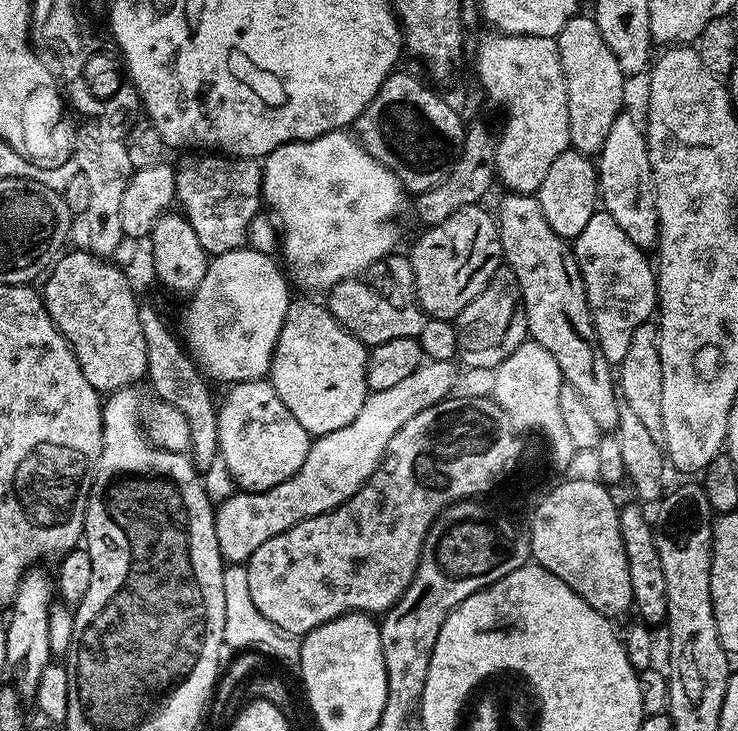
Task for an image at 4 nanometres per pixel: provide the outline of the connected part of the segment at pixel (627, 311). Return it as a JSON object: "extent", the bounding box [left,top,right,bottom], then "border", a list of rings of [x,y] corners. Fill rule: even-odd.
{"extent":[574,210,658,366],"border":[[[598,210],[586,222],[574,241],[576,261],[582,274],[588,308],[598,334],[598,346],[609,364],[618,366],[630,350],[630,337],[638,326],[649,323],[658,308],[654,264],[647,260],[645,249],[634,246],[610,214]]]}

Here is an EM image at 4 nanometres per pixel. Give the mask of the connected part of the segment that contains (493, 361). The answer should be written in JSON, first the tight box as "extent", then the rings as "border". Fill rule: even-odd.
{"extent":[455,266,529,370],"border":[[[506,266],[500,267],[486,282],[482,294],[462,310],[455,318],[456,333],[458,334],[458,350],[456,360],[468,368],[488,368],[494,370],[503,360],[510,358],[518,346],[529,339],[526,306],[520,296],[518,274]]]}

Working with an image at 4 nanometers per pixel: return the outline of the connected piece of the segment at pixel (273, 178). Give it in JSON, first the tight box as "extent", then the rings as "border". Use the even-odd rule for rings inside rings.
{"extent":[262,130,406,294],"border":[[[337,130],[335,132],[327,132],[313,140],[295,140],[289,144],[283,144],[263,157],[262,167],[264,169],[264,190],[262,200],[265,205],[272,207],[271,215],[274,217],[275,223],[278,225],[280,233],[280,247],[282,249],[283,263],[292,267],[290,276],[293,281],[296,280],[304,288],[313,288],[321,294],[327,293],[343,282],[343,280],[355,280],[361,274],[367,272],[371,264],[377,264],[385,256],[393,255],[397,251],[396,248],[400,244],[400,228],[392,219],[400,212],[400,207],[404,204],[404,196],[406,197],[406,189],[400,180],[390,169],[382,166],[382,162],[378,162],[378,158],[374,158],[364,147],[360,145],[359,139],[351,131]]]}

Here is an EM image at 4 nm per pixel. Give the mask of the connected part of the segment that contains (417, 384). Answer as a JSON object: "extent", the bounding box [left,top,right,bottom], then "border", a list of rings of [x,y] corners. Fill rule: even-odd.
{"extent":[216,360,457,565],"border":[[[428,360],[420,365],[410,378],[402,378],[402,382],[397,382],[395,386],[390,386],[390,390],[378,390],[369,392],[362,410],[358,410],[358,418],[350,422],[350,426],[342,426],[342,430],[334,430],[325,436],[315,437],[310,446],[310,454],[306,454],[306,462],[302,462],[302,470],[294,474],[286,482],[274,486],[265,492],[246,492],[237,491],[235,494],[219,501],[216,513],[216,533],[218,534],[218,546],[220,554],[229,565],[244,564],[262,546],[262,542],[267,542],[274,538],[274,534],[282,534],[282,530],[290,530],[298,522],[306,518],[314,518],[323,512],[334,510],[342,506],[362,487],[371,480],[374,470],[382,462],[386,450],[390,446],[390,438],[414,418],[422,410],[434,406],[439,400],[447,400],[453,395],[452,387],[456,384],[457,365],[452,362],[438,362],[437,360]]]}

